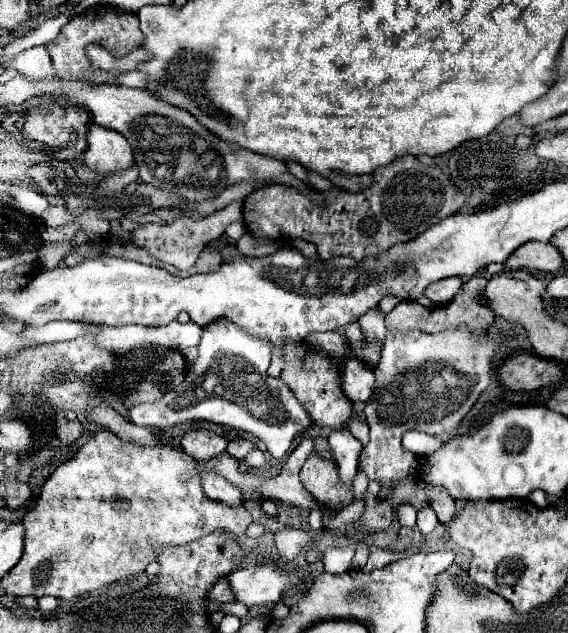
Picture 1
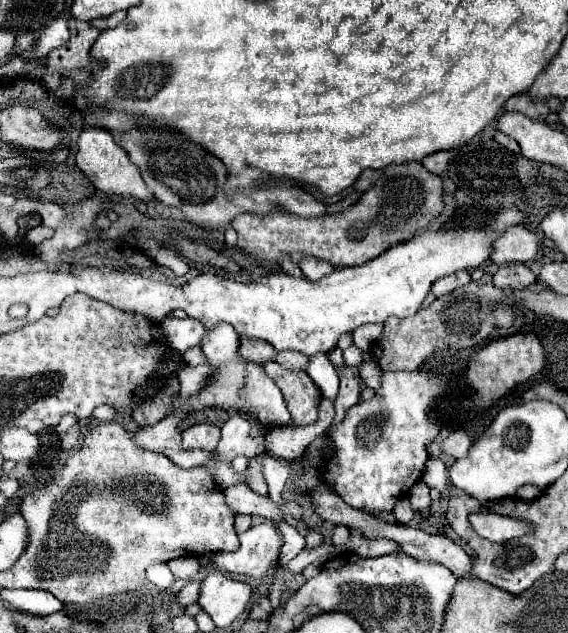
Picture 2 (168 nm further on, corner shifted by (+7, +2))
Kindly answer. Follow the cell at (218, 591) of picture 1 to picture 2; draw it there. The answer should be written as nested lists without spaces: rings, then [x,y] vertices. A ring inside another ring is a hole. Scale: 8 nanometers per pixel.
[[[188,582],[178,594],[176,594],[176,602],[180,606],[188,606],[188,604],[194,604],[198,600],[198,590],[200,590],[200,582]]]

